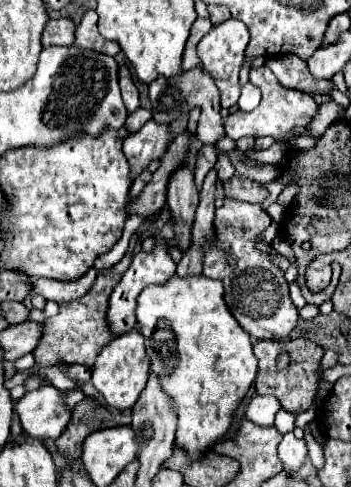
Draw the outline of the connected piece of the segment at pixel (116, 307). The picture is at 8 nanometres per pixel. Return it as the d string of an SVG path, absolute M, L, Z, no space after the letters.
M158 241L158 245L154 247L152 253L136 253L128 271L122 275L120 283L114 287L110 299L108 299L108 311L106 311L106 321L108 327L112 331L112 337L118 337L122 333L128 333L134 329L136 319L134 319L134 309L136 309L136 299L142 293L142 289L146 289L148 285L162 285L166 283L176 271L176 263L172 261L172 257L166 251L166 243Z

